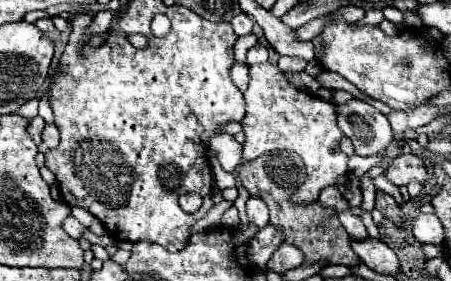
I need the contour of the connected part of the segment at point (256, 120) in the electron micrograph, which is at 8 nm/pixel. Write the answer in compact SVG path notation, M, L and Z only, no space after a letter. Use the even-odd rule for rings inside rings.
M264 62L250 66L250 82L244 92L246 114L242 130L246 134L244 160L254 160L270 150L292 150L306 164L306 182L300 184L290 196L296 204L316 202L322 188L336 186L348 174L348 156L340 150L342 132L336 126L336 106L306 90L296 88L278 66Z

